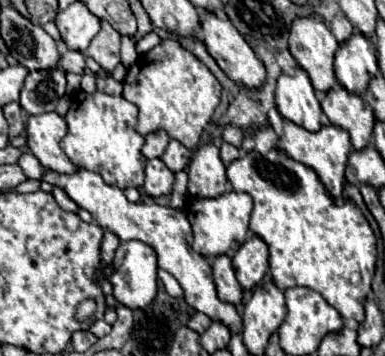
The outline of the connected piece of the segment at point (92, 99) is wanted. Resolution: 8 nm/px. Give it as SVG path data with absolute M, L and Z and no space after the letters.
M105 92L81 94L71 102L71 108L65 116L69 132L61 140L61 148L77 166L101 174L107 184L113 184L121 190L143 184L143 168L147 158L141 154L143 136L135 132L137 108L135 104L123 100L123 96L109 96Z

